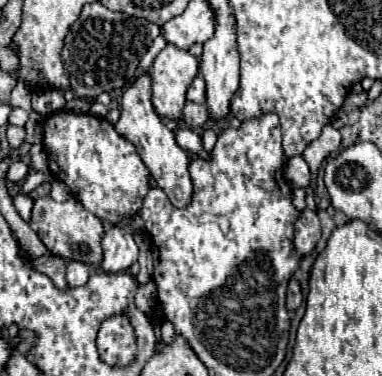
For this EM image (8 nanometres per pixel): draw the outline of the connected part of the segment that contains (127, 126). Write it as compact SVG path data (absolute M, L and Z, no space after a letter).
M149 73L139 75L133 81L133 85L123 93L121 119L117 121L115 129L137 147L143 163L149 167L155 183L167 193L169 201L177 207L189 205L191 195L193 195L193 185L191 185L191 177L187 171L189 159L187 159L187 153L177 145L175 133L165 127L165 123L159 119L159 115L155 113L151 105L151 75Z

